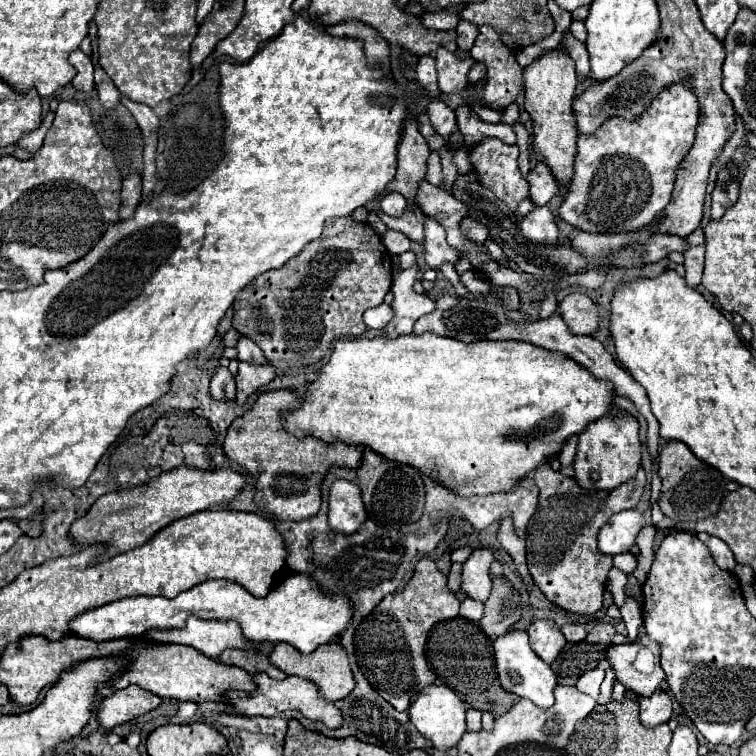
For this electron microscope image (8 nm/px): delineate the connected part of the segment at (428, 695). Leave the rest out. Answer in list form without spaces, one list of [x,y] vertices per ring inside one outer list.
[[[429,684],[427,688],[423,688],[423,692],[419,692],[415,702],[409,706],[409,718],[411,718],[413,726],[427,740],[431,740],[431,744],[437,750],[449,750],[467,732],[465,730],[465,710],[467,710],[465,704],[451,688],[447,688],[445,684]]]

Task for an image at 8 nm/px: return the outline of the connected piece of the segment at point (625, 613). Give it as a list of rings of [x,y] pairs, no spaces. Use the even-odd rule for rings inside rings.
[[[633,596],[625,598],[625,604],[621,606],[621,616],[623,622],[627,626],[627,636],[615,635],[610,645],[622,644],[625,641],[634,641],[637,638],[637,628],[643,624],[641,618],[641,606],[637,604],[637,600]]]

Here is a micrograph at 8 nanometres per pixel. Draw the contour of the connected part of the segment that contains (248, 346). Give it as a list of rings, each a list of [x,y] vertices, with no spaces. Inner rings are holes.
[[[239,336],[235,350],[237,350],[237,358],[239,360],[247,360],[247,362],[267,362],[267,358],[259,350],[259,346],[253,340],[249,340],[247,336]]]

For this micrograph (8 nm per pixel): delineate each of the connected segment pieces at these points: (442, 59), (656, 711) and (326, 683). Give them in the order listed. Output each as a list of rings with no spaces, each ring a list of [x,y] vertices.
[[[439,48],[435,54],[435,62],[437,62],[437,78],[439,78],[439,90],[441,92],[461,94],[461,98],[473,106],[475,114],[481,116],[481,120],[485,120],[489,124],[499,124],[503,120],[503,112],[483,110],[479,106],[481,90],[467,86],[467,72],[469,72],[473,60],[459,62],[459,60],[455,60],[455,52]]]
[[[655,692],[651,696],[639,696],[637,702],[641,706],[641,722],[645,728],[663,724],[673,714],[671,698],[665,692]]]
[[[337,642],[323,644],[323,646],[315,648],[311,654],[299,654],[295,648],[291,648],[287,644],[275,644],[273,650],[271,650],[271,654],[269,654],[269,660],[271,660],[273,666],[277,666],[287,676],[299,676],[303,680],[311,680],[319,688],[319,696],[325,698],[325,700],[329,700],[329,702],[341,700],[355,686],[347,654],[345,654],[345,650]]]

